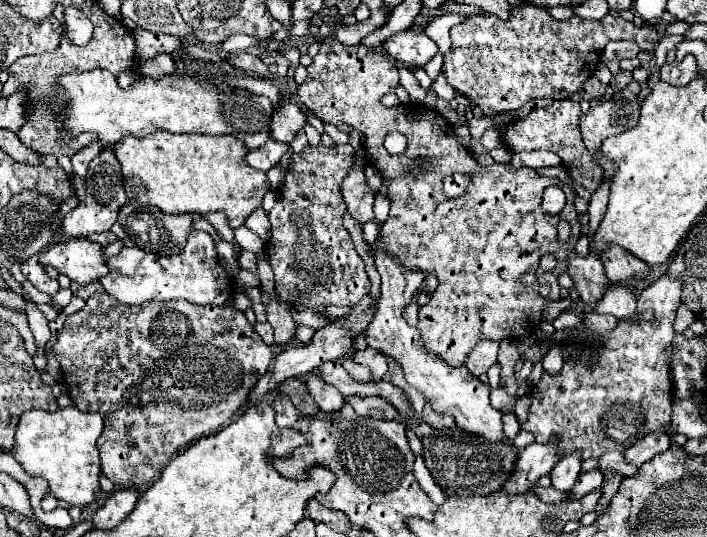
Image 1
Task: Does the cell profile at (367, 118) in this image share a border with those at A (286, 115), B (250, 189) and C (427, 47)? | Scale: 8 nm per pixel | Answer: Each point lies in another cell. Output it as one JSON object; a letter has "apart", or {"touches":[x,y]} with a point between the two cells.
{"A":{"touches":[301,105]},"B":"apart","C":{"touches":[389,56]}}

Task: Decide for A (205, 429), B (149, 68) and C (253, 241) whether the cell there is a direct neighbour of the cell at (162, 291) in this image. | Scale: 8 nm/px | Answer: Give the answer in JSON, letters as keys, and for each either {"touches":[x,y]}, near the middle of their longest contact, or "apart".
{"A":{"touches":[163,300]},"B":"apart","C":"apart"}

